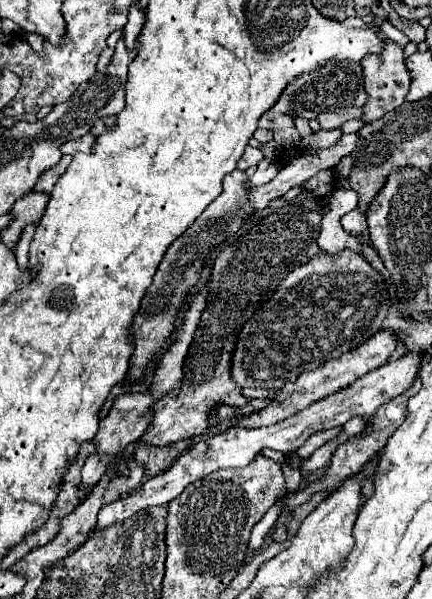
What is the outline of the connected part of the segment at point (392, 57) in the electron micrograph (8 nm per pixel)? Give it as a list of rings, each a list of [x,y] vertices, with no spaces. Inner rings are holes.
[[[385,42],[383,52],[379,54],[367,54],[361,60],[363,66],[363,82],[365,82],[365,90],[369,94],[367,104],[363,106],[363,120],[365,122],[373,122],[377,118],[381,118],[383,114],[399,108],[405,102],[405,96],[409,92],[409,72],[405,68],[403,62],[403,48],[395,42]]]

